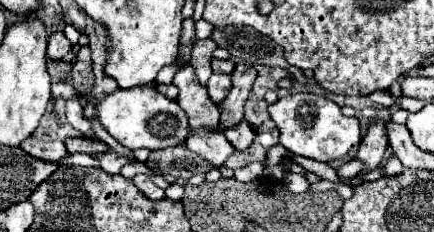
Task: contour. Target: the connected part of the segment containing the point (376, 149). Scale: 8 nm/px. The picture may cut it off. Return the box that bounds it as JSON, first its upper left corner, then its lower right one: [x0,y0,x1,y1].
[356,123,388,173]

